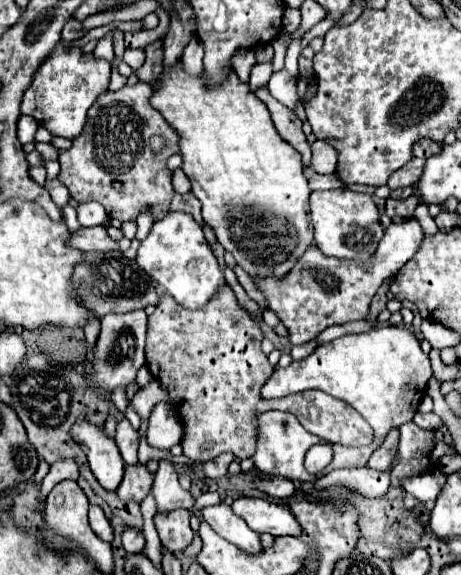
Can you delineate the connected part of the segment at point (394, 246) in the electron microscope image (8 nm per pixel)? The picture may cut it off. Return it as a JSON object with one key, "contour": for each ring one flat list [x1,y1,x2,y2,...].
{"contour":[[409,217,403,225,389,225,377,253,365,263,333,259,315,249,315,245,311,245,285,277,255,277,253,283,265,295,267,307,287,327,289,343,301,345,315,339,323,329,331,325,367,319,371,299,381,287,381,283,393,277,417,253,423,237,425,233,419,221,415,217]]}

